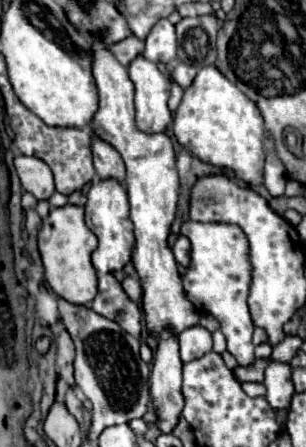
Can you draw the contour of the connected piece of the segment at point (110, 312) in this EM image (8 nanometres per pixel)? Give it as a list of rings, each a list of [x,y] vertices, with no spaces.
[[[104,274],[98,278],[98,294],[90,302],[90,308],[108,320],[116,320],[126,332],[140,340],[140,356],[146,364],[152,362],[152,350],[140,338],[140,306],[134,304],[122,290],[120,282],[112,274]]]

